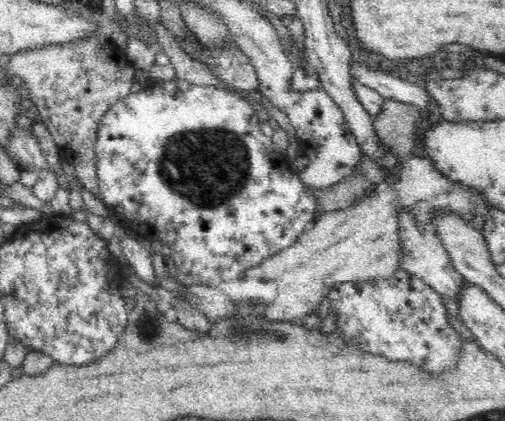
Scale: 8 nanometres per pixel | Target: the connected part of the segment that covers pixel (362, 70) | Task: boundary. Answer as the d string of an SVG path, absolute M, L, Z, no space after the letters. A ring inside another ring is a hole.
M350 60L350 74L353 78L372 88L384 99L394 99L398 102L413 104L423 114L433 106L432 98L420 81L396 78L379 69L372 69L366 63Z

